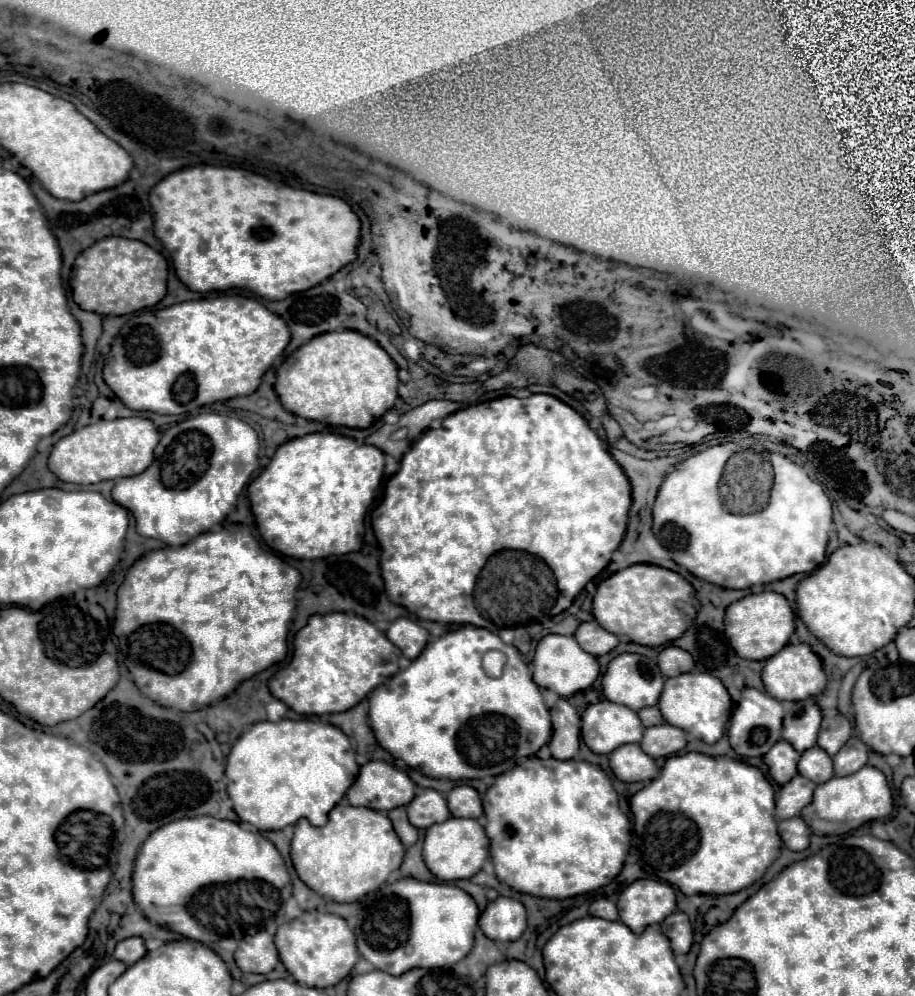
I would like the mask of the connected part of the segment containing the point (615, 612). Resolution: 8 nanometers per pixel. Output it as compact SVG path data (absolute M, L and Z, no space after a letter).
M635 564L605 578L593 598L593 616L611 634L625 636L635 644L663 646L685 634L699 610L693 586L671 572L653 564Z

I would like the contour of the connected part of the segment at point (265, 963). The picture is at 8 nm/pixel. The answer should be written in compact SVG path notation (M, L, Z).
M261 930L253 936L243 938L239 948L235 950L235 960L243 972L255 972L255 974L271 972L279 962L279 952L273 944L273 936Z

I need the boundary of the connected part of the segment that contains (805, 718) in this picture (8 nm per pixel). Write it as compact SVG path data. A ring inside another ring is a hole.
M813 698L799 702L785 702L783 740L787 740L797 752L805 752L817 744L823 712Z

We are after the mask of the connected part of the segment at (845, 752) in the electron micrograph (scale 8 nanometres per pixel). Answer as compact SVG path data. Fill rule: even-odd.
M853 736L833 758L835 764L835 776L849 776L851 772L857 772L867 764L869 746L861 742L861 738Z

